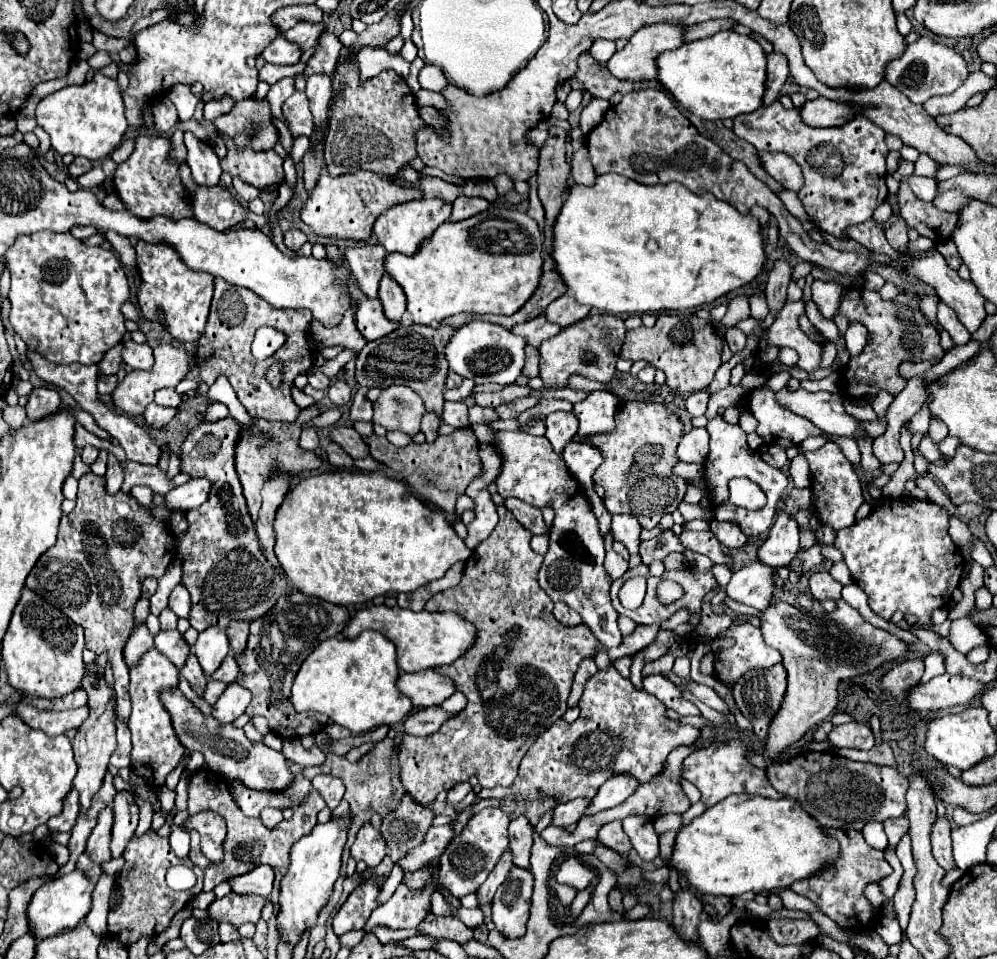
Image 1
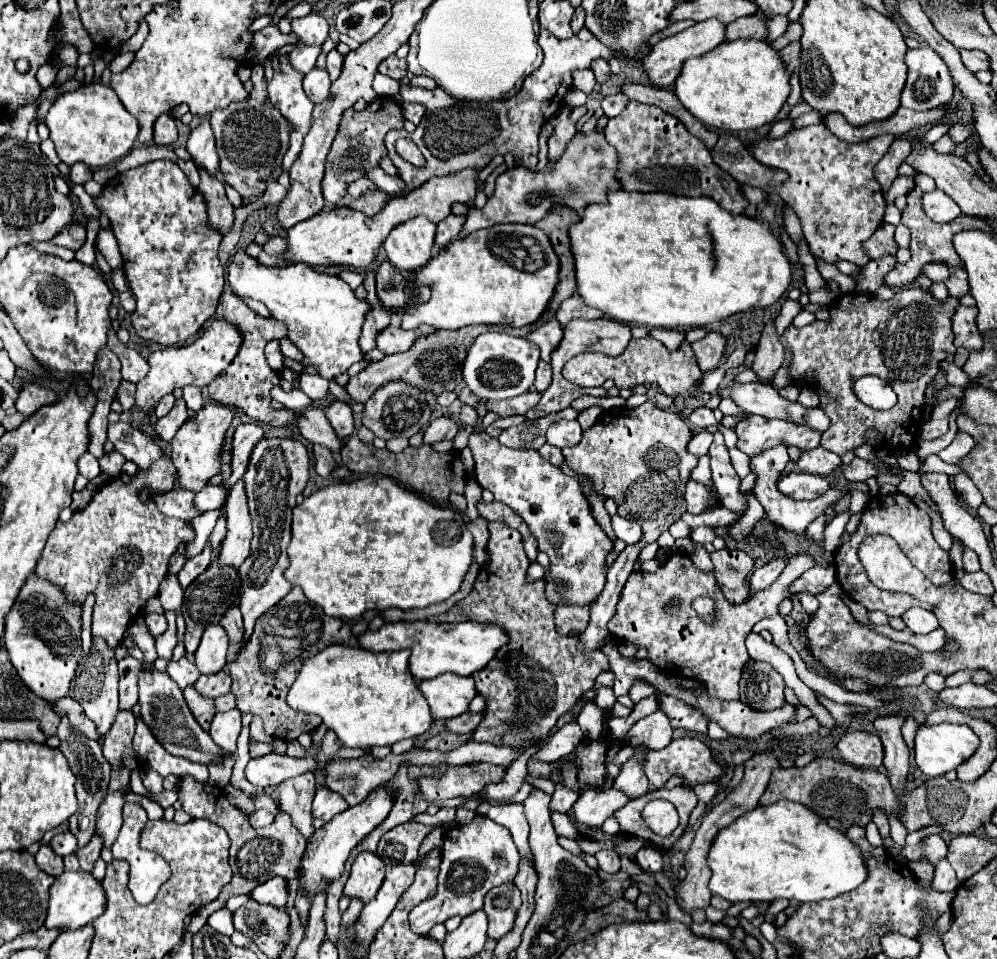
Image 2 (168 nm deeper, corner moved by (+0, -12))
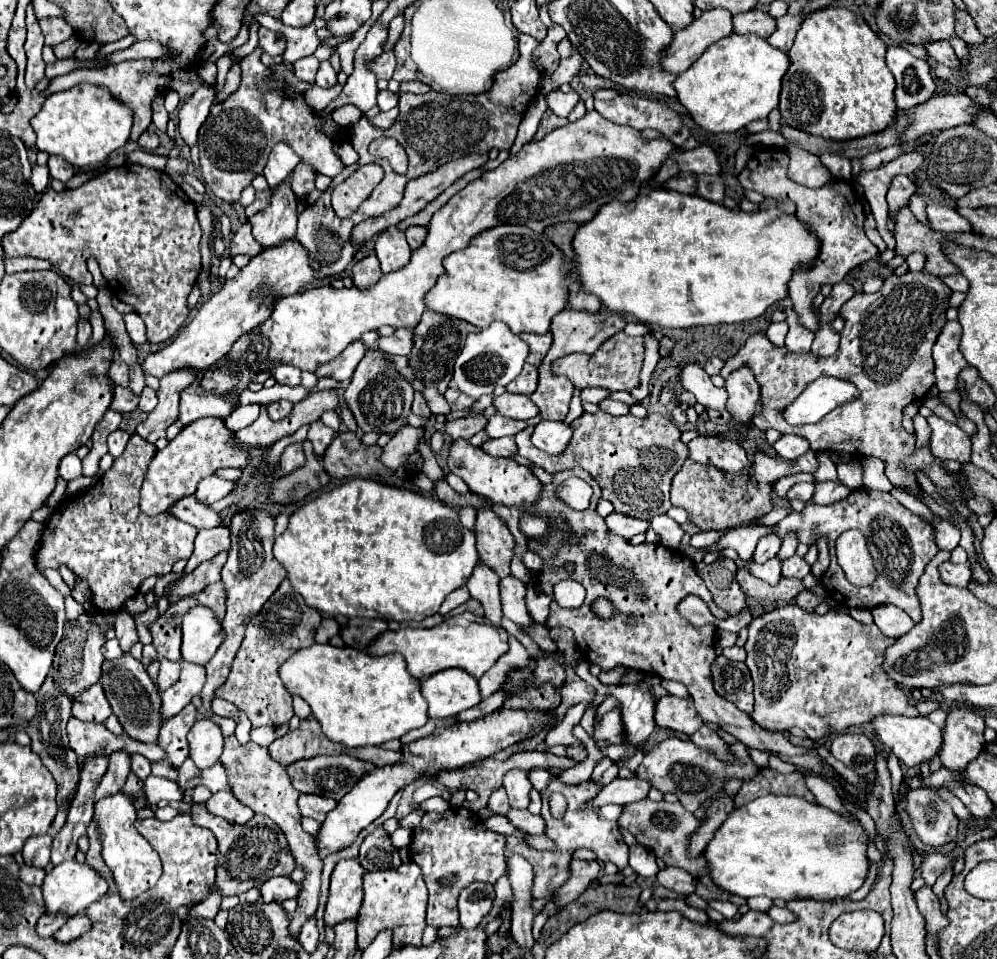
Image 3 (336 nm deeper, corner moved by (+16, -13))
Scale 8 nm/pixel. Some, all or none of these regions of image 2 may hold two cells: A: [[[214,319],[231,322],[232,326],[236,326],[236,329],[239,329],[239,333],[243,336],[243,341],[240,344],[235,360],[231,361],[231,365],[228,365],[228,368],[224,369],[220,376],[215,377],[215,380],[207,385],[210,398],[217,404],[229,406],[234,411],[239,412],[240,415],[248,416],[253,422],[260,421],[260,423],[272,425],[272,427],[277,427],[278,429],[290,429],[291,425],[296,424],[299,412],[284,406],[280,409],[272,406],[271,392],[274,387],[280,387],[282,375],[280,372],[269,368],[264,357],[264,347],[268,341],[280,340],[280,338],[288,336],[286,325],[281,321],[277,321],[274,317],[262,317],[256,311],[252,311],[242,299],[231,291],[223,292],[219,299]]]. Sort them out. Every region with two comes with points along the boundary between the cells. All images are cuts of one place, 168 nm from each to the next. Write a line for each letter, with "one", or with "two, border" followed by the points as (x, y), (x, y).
A: one

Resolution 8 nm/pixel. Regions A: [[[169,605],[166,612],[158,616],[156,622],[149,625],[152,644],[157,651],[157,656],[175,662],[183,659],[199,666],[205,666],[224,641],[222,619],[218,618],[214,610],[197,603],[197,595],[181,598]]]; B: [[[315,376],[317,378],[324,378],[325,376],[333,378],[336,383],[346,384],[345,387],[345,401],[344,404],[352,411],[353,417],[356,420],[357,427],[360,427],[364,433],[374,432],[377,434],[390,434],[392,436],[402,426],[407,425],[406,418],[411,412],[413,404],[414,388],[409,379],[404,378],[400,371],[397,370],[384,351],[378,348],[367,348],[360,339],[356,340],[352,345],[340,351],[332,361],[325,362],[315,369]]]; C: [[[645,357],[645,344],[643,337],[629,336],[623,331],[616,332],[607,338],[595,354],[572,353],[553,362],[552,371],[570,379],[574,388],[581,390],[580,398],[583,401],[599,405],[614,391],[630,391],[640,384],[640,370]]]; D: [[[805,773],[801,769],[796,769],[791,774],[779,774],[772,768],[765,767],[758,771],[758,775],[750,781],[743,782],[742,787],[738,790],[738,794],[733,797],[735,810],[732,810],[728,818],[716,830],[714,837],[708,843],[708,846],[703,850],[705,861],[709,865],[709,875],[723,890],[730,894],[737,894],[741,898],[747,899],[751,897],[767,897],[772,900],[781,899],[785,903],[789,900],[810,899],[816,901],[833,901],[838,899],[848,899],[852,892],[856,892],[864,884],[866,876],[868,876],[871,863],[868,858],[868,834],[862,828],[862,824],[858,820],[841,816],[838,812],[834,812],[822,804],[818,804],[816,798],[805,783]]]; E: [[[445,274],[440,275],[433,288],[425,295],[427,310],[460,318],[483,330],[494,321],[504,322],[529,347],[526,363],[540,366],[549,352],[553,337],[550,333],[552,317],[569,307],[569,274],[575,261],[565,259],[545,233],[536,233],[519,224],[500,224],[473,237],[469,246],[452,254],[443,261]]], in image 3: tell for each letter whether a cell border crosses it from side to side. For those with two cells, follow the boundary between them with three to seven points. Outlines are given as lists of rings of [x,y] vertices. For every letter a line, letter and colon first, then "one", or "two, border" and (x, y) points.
A: two, border (197, 604), (192, 606), (180, 620), (179, 652), (182, 658)
B: two, border (367, 348), (355, 366), (346, 384)
C: two, border (581, 390), (585, 387), (599, 387), (608, 389), (611, 392)
D: two, border (816, 803), (798, 795), (769, 794), (755, 797), (751, 801), (735, 807)
E: two, border (549, 331), (543, 334), (533, 332), (518, 334)

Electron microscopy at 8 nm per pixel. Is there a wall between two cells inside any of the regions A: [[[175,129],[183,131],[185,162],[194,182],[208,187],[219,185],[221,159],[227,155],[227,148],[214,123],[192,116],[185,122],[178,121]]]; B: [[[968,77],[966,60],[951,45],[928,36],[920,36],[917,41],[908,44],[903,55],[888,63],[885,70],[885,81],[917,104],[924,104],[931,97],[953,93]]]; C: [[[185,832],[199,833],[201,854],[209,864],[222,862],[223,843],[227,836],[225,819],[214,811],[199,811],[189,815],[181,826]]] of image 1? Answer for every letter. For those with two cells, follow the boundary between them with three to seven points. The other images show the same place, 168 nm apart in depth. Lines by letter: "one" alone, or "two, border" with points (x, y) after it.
A: two, border (183, 133), (190, 130), (199, 138), (207, 140), (220, 159)
B: one
C: one

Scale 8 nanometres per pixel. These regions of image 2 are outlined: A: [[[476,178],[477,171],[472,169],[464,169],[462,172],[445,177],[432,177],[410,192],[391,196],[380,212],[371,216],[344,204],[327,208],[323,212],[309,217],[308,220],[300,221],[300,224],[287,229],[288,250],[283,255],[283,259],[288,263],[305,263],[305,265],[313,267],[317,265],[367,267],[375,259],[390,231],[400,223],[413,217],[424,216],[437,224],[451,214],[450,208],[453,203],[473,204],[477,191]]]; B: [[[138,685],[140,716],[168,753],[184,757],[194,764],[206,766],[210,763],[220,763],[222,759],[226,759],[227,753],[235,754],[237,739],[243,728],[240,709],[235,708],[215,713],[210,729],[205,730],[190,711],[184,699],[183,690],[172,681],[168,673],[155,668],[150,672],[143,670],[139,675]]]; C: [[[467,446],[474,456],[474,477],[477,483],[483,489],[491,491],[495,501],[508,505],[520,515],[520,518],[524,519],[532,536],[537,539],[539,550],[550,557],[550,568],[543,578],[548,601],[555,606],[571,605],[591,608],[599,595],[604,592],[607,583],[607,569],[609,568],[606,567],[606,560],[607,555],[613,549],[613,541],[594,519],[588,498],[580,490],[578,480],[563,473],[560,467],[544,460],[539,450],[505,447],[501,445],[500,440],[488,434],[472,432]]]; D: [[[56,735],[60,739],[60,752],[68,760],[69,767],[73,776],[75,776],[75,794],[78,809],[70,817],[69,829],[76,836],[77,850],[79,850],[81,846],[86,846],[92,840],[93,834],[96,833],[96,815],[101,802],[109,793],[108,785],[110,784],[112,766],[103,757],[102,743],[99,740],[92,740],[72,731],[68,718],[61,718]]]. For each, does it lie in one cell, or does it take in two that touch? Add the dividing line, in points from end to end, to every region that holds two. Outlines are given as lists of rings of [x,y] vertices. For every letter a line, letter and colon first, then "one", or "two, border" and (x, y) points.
A: one
B: two, border (209, 730), (211, 738), (226, 753)
C: one
D: one

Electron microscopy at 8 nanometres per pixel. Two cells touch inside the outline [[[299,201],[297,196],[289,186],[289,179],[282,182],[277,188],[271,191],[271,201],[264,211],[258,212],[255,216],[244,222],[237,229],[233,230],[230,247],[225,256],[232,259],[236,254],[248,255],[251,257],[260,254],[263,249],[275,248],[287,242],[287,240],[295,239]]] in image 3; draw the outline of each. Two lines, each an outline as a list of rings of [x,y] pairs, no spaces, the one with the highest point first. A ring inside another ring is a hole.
[[[289,179],[271,191],[269,206],[249,219],[252,237],[261,248],[275,248],[295,239],[298,203],[289,186]]]
[[[250,221],[244,222],[237,229],[233,230],[231,237],[230,247],[225,254],[229,259],[234,258],[236,254],[247,254],[254,257],[263,250],[259,242],[256,242],[256,239],[252,237]]]

